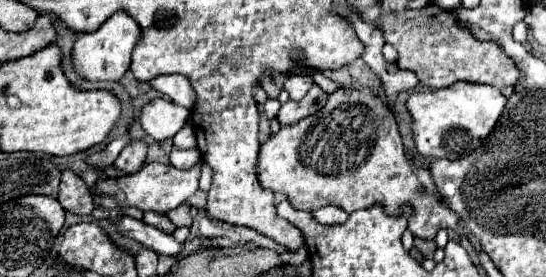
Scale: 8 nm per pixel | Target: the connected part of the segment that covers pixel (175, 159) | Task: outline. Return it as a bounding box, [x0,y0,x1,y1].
[170,145,202,169]

